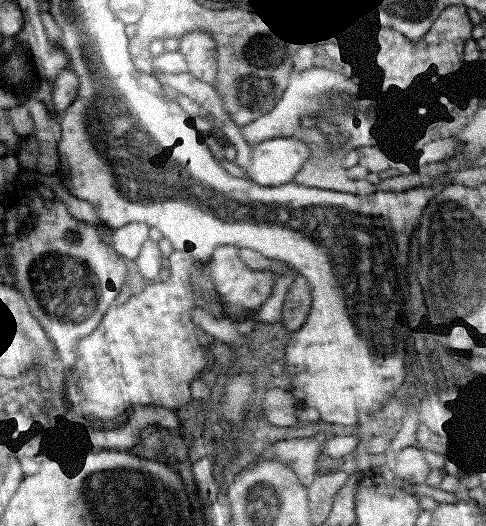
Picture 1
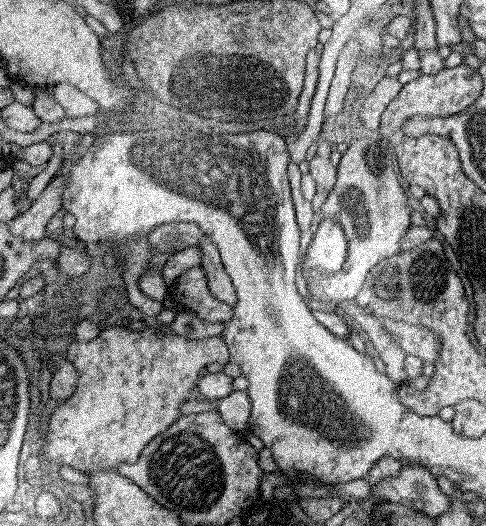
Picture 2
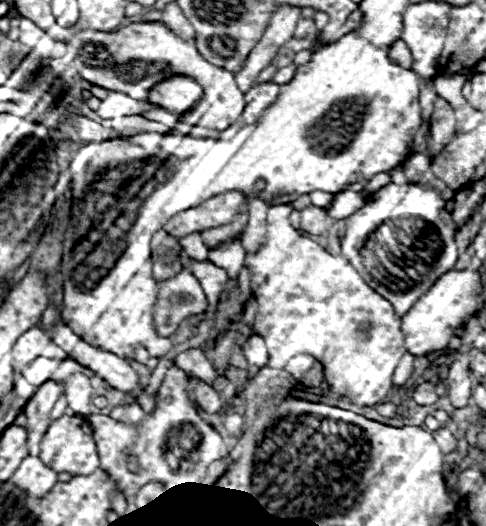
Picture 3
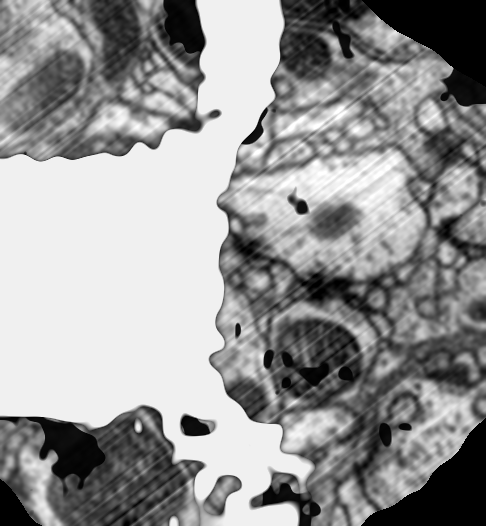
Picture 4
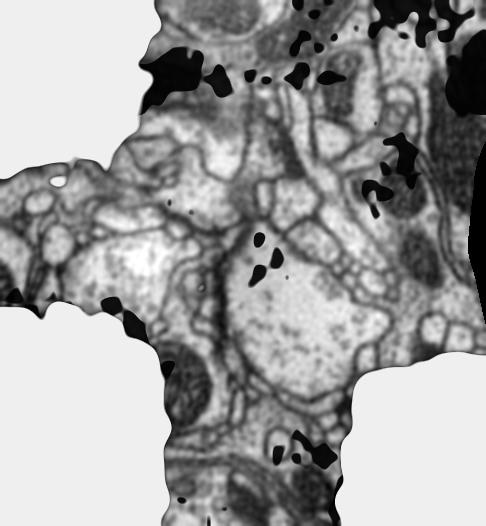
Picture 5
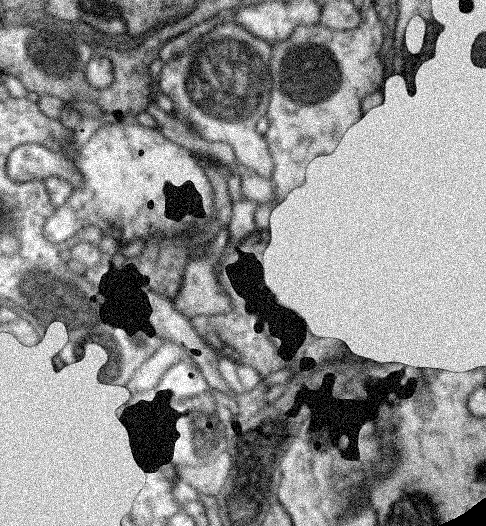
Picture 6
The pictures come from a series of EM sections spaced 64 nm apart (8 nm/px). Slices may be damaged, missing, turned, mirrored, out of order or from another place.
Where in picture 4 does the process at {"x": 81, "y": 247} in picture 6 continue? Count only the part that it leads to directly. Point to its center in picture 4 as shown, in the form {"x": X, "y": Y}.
{"x": 358, "y": 127}

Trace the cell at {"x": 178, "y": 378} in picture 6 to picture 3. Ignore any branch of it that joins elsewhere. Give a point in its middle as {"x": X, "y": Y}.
{"x": 180, "y": 94}

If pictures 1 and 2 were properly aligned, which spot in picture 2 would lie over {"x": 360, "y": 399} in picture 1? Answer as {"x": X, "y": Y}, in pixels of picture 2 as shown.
{"x": 84, "y": 173}

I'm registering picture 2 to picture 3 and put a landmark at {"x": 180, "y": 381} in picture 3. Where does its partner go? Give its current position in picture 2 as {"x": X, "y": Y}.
{"x": 48, "y": 255}

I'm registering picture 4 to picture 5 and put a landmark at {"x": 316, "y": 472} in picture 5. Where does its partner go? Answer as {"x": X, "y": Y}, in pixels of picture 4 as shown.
{"x": 473, "y": 294}

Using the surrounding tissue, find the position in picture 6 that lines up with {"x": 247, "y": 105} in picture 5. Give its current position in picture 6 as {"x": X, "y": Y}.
{"x": 272, "y": 366}

